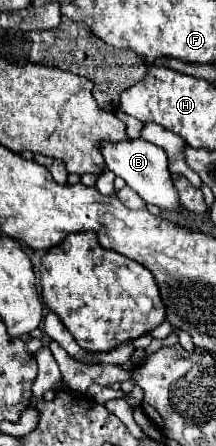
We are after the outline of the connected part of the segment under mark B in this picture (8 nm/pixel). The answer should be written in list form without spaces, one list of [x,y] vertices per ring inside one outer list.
[[[131,139],[125,143],[105,143],[103,157],[105,157],[107,169],[113,171],[117,177],[125,179],[125,183],[133,191],[137,191],[145,203],[157,205],[159,209],[165,209],[165,211],[175,211],[175,213],[183,211],[177,197],[177,189],[171,181],[171,173],[167,169],[167,155],[161,147],[145,139]]]

